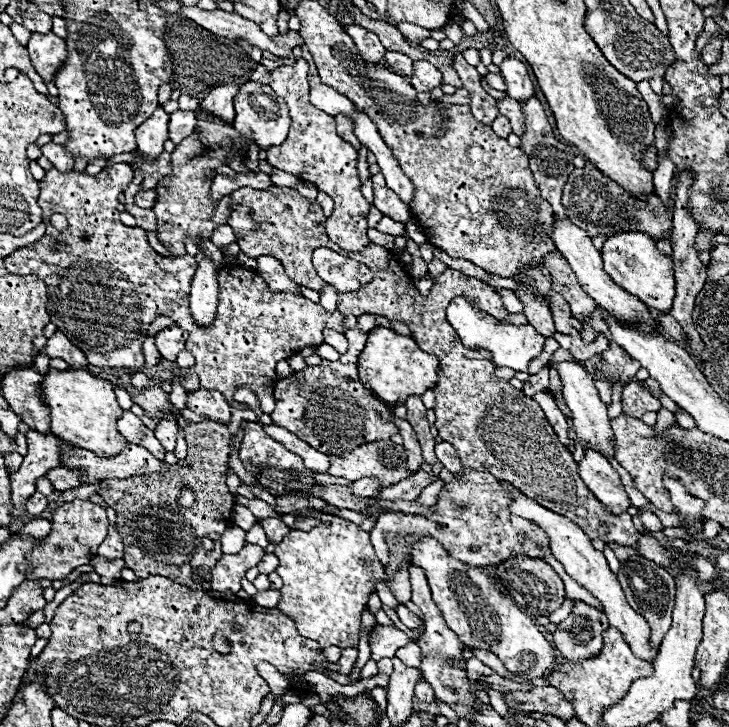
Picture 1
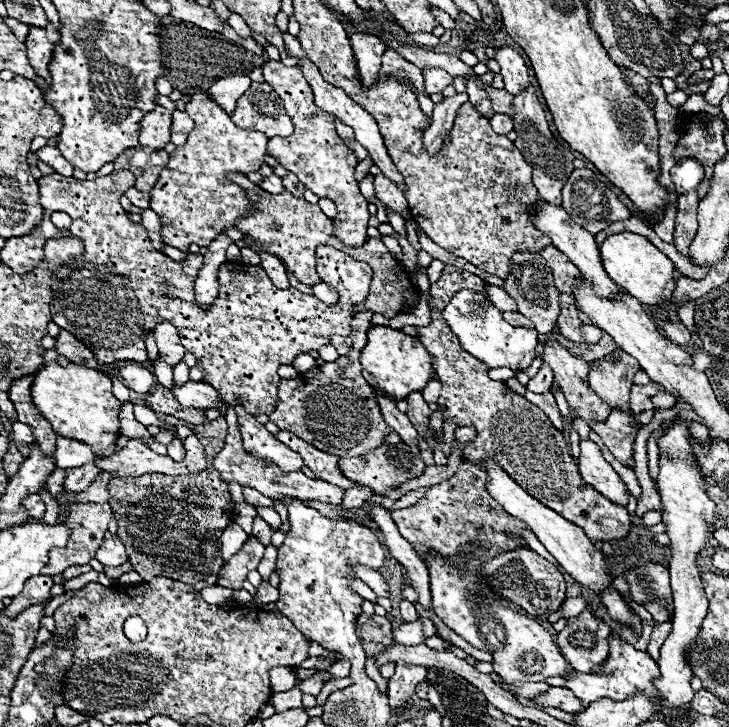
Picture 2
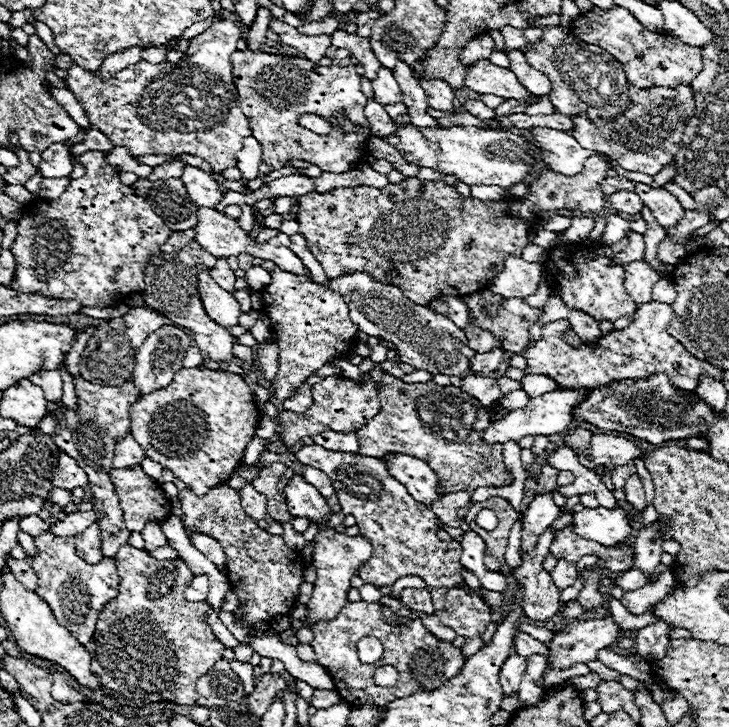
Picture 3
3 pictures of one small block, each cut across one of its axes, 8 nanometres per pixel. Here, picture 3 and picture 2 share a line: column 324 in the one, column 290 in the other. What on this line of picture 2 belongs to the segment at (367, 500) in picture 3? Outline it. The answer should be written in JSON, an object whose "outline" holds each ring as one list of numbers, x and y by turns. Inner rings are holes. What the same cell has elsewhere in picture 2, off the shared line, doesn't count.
{"outline":[[240,404,236,406,240,432,242,432,242,444,244,450,252,456,264,458,268,464,276,464,282,472,294,472,302,468,302,460,296,452,292,452,288,446,280,444,266,428,264,424,256,422,252,414,248,414]]}

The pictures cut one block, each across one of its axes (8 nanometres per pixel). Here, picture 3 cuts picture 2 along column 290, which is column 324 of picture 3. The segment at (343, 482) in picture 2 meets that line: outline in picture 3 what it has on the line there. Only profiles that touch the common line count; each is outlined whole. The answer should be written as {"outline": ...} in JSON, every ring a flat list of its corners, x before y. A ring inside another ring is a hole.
{"outline":[[322,432,314,436,314,444,328,448,332,452,358,452,356,434,340,434,340,432]]}

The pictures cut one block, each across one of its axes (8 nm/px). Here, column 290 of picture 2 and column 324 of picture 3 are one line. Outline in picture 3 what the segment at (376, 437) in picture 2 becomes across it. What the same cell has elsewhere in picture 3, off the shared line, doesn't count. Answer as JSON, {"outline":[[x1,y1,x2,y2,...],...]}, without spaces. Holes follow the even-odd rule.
{"outline":[[364,374,364,386,358,386,354,380,346,376,328,376,322,382,312,386,312,404,306,412,296,414,290,410,284,410,280,416,286,416,286,436,294,440,294,444,300,438,316,436,326,430,334,432,356,432,360,430,376,412,380,410,376,386,368,374]]}

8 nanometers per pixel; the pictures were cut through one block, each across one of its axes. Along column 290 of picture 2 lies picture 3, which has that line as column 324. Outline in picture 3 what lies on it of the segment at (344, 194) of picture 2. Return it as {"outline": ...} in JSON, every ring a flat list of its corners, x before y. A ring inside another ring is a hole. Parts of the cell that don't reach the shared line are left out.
{"outline":[[236,50,232,52,232,74,242,112,250,120,250,132,262,144,262,162,272,172,284,168,290,160,304,160,318,166,322,172,334,174,358,170,366,156,370,124,364,116,366,96,360,92,360,76,354,66,318,66,296,56],[302,114,346,118,362,130,346,134,342,128,334,126,326,136,314,134,298,124]]}

